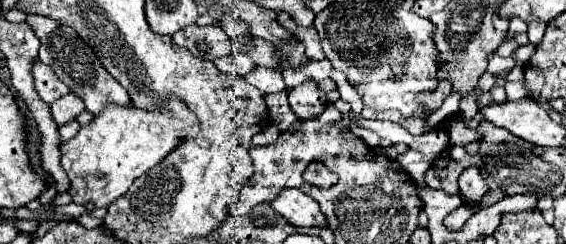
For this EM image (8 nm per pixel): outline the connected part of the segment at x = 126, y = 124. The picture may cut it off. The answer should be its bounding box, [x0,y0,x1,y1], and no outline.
[60,97,198,207]

